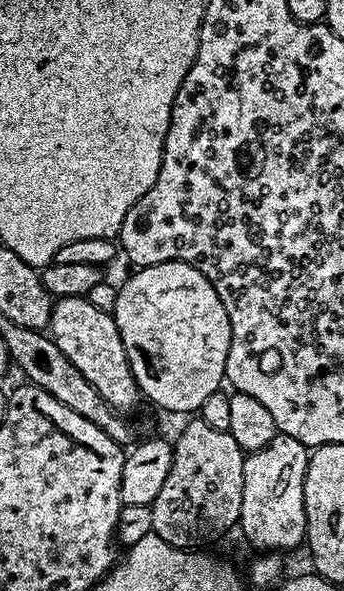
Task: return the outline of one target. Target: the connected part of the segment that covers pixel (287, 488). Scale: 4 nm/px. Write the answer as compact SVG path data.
M278 433L267 448L246 453L243 464L243 508L239 530L257 552L293 550L305 542L307 516L303 500L303 484L309 463L310 447L299 444L291 436Z

